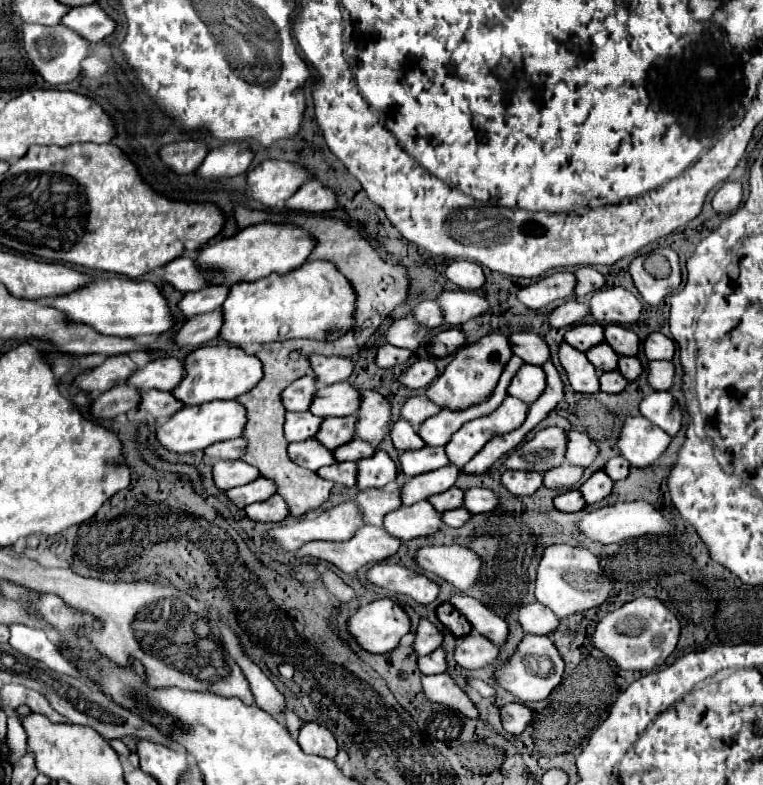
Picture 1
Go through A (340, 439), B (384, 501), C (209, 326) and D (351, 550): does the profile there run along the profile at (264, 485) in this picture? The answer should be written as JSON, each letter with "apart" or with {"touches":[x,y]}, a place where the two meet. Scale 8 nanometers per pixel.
{"A":"apart","B":"apart","C":"apart","D":"apart"}

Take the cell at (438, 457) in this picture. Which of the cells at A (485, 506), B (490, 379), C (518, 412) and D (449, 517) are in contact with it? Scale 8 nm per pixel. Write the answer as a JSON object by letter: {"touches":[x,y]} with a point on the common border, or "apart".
{"A":"apart","B":"apart","C":{"touches":[447,456]},"D":"apart"}

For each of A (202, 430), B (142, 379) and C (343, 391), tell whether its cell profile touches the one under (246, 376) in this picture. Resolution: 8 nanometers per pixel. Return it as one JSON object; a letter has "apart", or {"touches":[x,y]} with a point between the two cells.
{"A":{"touches":[210,401]},"B":{"touches":[182,377]},"C":"apart"}

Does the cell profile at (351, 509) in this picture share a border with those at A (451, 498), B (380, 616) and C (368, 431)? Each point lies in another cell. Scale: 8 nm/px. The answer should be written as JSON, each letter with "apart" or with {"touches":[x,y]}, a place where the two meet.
{"A":"apart","B":"apart","C":"apart"}

